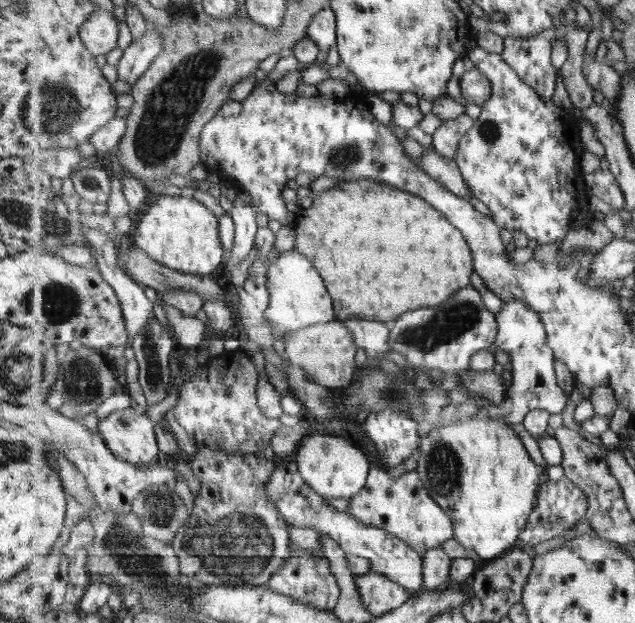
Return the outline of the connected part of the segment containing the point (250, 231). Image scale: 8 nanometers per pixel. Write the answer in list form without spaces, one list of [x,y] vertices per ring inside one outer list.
[[[246,190],[241,193],[237,191],[237,197],[229,211],[236,225],[235,248],[231,252],[233,256],[226,260],[226,267],[237,268],[255,247],[255,234],[259,228],[257,212],[252,196]]]

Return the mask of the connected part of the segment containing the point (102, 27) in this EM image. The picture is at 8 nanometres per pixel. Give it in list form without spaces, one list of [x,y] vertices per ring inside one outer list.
[[[103,9],[94,12],[82,26],[80,37],[95,56],[111,52],[113,48],[117,48],[117,38],[119,38],[115,16]]]

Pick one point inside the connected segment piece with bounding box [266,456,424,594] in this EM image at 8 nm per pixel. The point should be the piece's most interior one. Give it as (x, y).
(300, 505)

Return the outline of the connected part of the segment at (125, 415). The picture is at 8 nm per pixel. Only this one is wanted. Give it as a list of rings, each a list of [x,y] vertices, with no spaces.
[[[133,405],[100,419],[98,432],[117,458],[148,465],[165,458],[158,445],[156,425]]]

